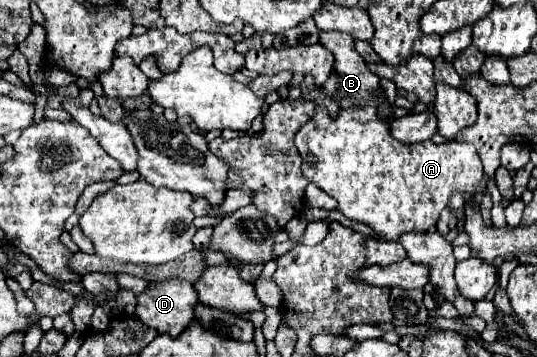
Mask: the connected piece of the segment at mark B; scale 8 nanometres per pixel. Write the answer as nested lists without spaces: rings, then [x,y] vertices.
[[[325,31],[325,33],[319,35],[319,43],[325,45],[325,47],[335,55],[333,71],[331,71],[327,83],[323,85],[325,93],[329,93],[329,95],[339,103],[339,107],[367,105],[367,103],[371,101],[373,91],[375,91],[375,89],[381,89],[381,85],[379,85],[379,77],[367,69],[367,63],[365,63],[363,57],[355,51],[355,41],[353,41],[353,37],[349,37],[349,33],[341,33],[341,31]]]

